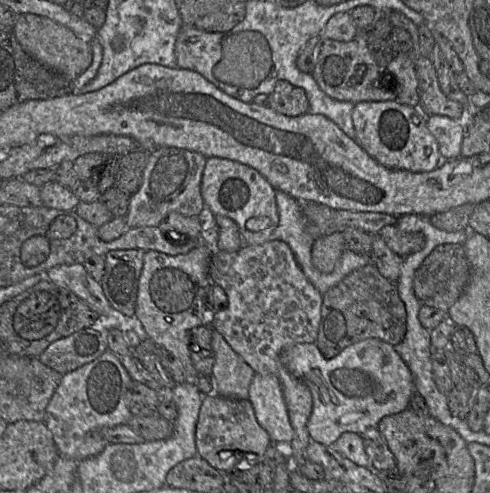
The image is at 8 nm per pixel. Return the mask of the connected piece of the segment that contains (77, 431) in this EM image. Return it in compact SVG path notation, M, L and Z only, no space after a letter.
M108 349L92 362L62 376L44 417L60 456L82 461L104 450L108 443L101 430L127 424L133 416L126 405L126 392L131 381L120 357Z

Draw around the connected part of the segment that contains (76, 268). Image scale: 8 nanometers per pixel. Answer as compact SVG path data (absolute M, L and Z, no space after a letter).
M76 263L55 266L46 272L46 278L74 292L99 315L117 318L120 323L119 328L124 332L131 329L125 328L126 319L130 318L111 306L104 294L101 282L92 277L84 264Z

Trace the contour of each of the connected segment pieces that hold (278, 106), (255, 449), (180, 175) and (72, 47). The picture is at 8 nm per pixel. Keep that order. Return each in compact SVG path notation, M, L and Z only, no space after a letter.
M279 80L268 95L268 106L278 113L296 117L308 112L309 101L304 89Z
M217 393L205 395L203 398L195 441L197 455L224 474L259 463L271 443L269 434L258 423L249 399L227 398Z
M161 147L149 152L143 172L142 184L131 195L125 216L129 227L158 226L171 212L198 216L205 208L201 194L201 181L207 158L199 152L179 147Z
M31 13L21 14L15 22L13 33L28 55L68 80L76 79L92 62L91 43L83 41L70 29L46 17Z

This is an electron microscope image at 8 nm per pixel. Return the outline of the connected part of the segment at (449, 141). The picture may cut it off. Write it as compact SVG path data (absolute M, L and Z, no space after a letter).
M430 115L426 120L427 128L435 137L443 160L461 156L464 136L464 120L454 120L446 116Z

